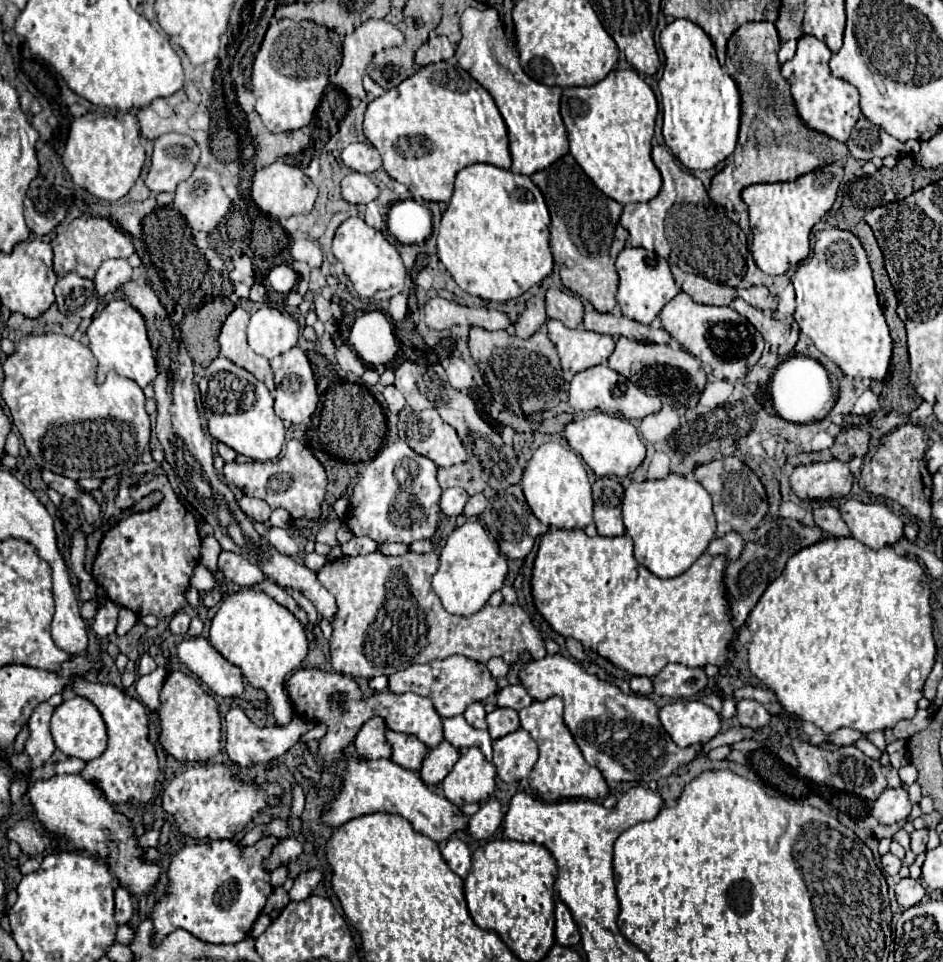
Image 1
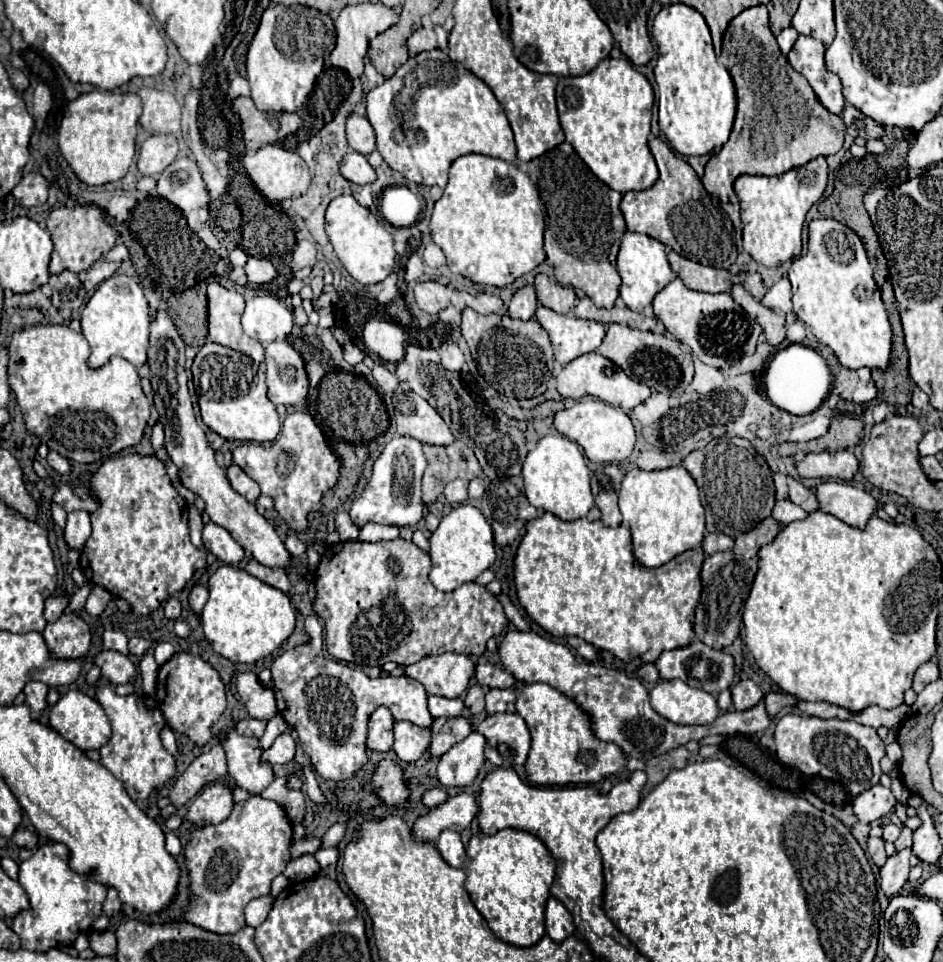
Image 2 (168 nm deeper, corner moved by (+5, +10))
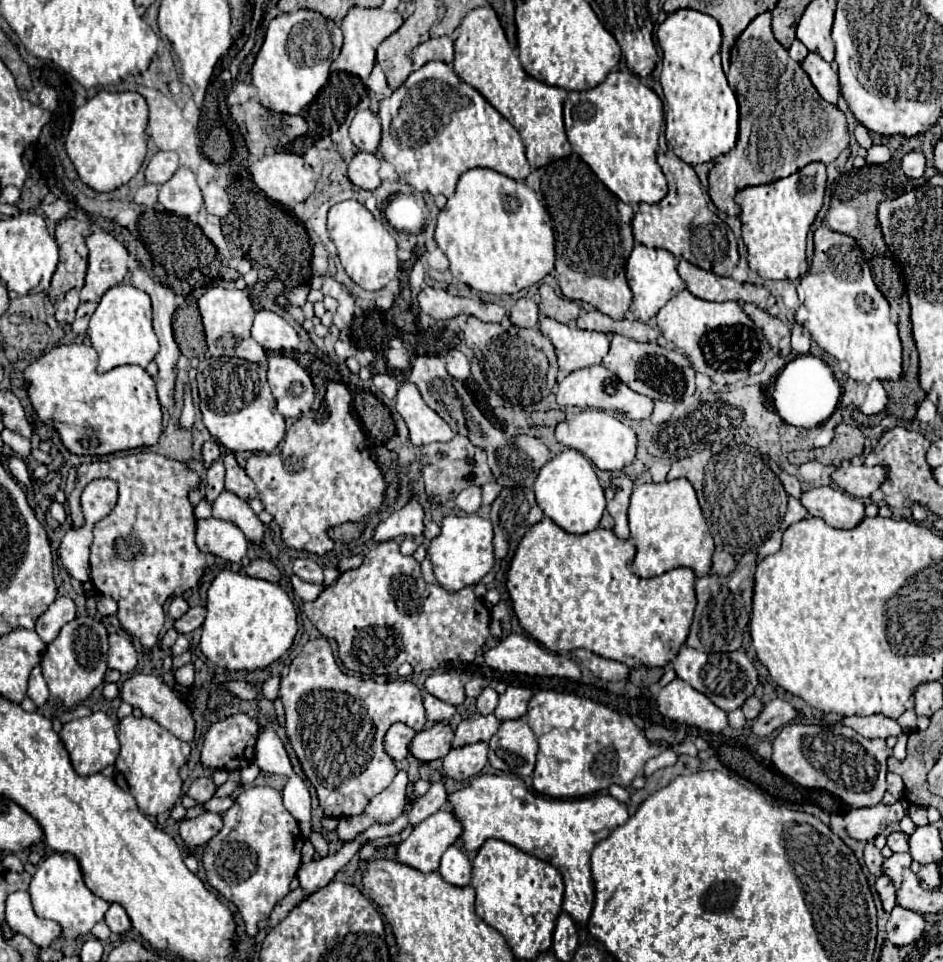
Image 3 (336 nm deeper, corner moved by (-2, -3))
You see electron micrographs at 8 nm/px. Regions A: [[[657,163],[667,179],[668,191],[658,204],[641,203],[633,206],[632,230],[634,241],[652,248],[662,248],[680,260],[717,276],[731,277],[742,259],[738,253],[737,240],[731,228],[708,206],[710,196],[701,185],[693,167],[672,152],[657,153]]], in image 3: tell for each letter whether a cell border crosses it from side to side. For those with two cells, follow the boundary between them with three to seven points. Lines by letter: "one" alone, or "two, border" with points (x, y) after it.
A: one

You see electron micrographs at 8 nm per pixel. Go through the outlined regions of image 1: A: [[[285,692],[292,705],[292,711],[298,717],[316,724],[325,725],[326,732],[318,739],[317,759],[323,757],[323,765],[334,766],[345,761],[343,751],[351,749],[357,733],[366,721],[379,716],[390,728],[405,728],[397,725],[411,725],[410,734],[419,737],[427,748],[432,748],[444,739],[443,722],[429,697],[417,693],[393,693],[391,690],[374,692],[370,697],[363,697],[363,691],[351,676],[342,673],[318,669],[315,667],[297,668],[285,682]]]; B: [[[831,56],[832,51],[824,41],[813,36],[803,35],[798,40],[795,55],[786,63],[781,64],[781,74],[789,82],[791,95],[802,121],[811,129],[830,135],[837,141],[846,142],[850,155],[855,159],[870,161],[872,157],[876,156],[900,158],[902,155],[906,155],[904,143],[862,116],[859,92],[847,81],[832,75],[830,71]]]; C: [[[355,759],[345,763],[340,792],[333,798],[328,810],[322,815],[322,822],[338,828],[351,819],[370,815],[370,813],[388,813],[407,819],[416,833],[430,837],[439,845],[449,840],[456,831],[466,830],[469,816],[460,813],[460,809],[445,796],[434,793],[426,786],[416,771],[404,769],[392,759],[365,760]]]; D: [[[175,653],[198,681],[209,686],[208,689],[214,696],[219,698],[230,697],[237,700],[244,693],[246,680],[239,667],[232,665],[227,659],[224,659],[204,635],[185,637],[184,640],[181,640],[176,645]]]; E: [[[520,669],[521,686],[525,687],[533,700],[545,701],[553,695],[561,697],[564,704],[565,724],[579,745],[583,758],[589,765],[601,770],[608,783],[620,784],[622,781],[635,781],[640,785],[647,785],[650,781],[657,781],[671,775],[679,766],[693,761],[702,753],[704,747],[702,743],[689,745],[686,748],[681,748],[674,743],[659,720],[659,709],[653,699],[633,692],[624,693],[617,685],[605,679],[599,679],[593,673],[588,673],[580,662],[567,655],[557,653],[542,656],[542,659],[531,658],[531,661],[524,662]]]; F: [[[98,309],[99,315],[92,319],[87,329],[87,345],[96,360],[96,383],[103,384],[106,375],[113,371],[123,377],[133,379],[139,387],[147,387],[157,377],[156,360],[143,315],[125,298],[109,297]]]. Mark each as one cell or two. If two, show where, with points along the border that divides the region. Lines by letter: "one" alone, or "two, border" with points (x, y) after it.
A: one
B: two, border (861, 115), (854, 123), (846, 142)
C: one
D: one
E: one
F: one

